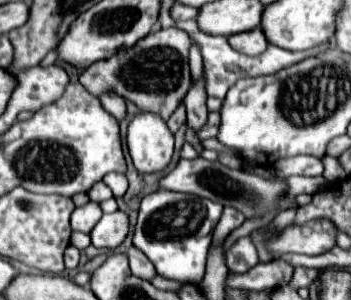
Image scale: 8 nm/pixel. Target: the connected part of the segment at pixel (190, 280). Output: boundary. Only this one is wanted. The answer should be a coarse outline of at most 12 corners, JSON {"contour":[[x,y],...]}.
{"contour":[[142,198],[134,246],[160,276],[200,284],[222,206]]}

